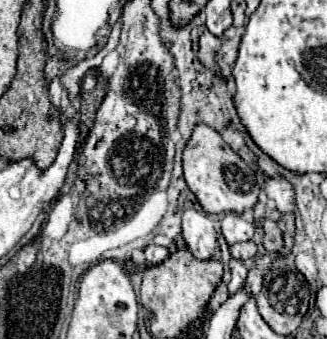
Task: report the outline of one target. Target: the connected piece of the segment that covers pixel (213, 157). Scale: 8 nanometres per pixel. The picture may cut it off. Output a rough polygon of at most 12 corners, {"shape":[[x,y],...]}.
{"shape":[[193,127],[183,173],[205,213],[243,213],[257,173],[219,131]]}

